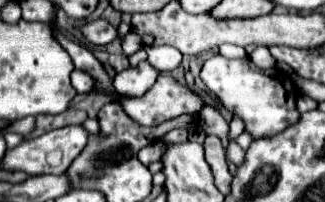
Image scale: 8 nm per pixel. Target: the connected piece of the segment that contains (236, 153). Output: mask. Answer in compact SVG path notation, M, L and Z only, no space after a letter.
M233 140L229 144L229 150L226 151L226 157L231 162L240 165L245 160L245 151Z

